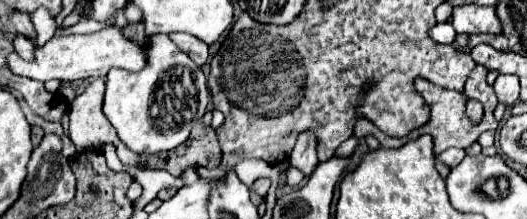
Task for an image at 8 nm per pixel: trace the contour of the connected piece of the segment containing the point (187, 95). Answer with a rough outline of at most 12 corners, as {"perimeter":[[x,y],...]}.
{"perimeter":[[167,34],[107,74],[103,112],[135,154],[183,144],[211,100],[203,70]]}

